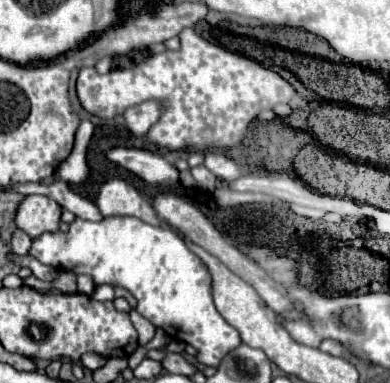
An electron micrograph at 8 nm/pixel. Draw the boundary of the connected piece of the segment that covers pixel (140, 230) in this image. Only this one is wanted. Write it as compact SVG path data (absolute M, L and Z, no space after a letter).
M129 216L103 218L101 222L75 218L67 234L43 234L33 240L31 256L41 264L89 274L97 284L123 286L135 296L143 318L161 326L171 338L191 344L197 350L198 362L205 366L219 366L239 346L239 332L213 306L211 278L205 264L185 246L177 232L161 230Z

